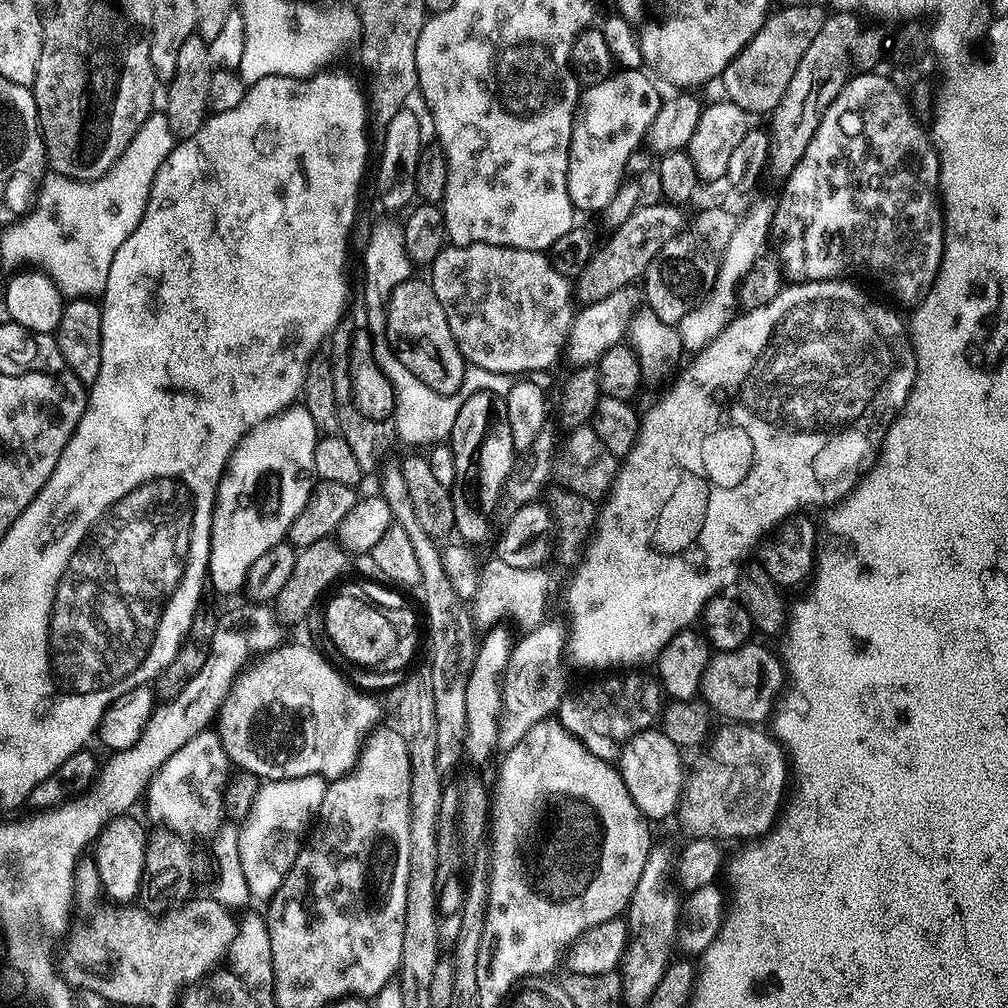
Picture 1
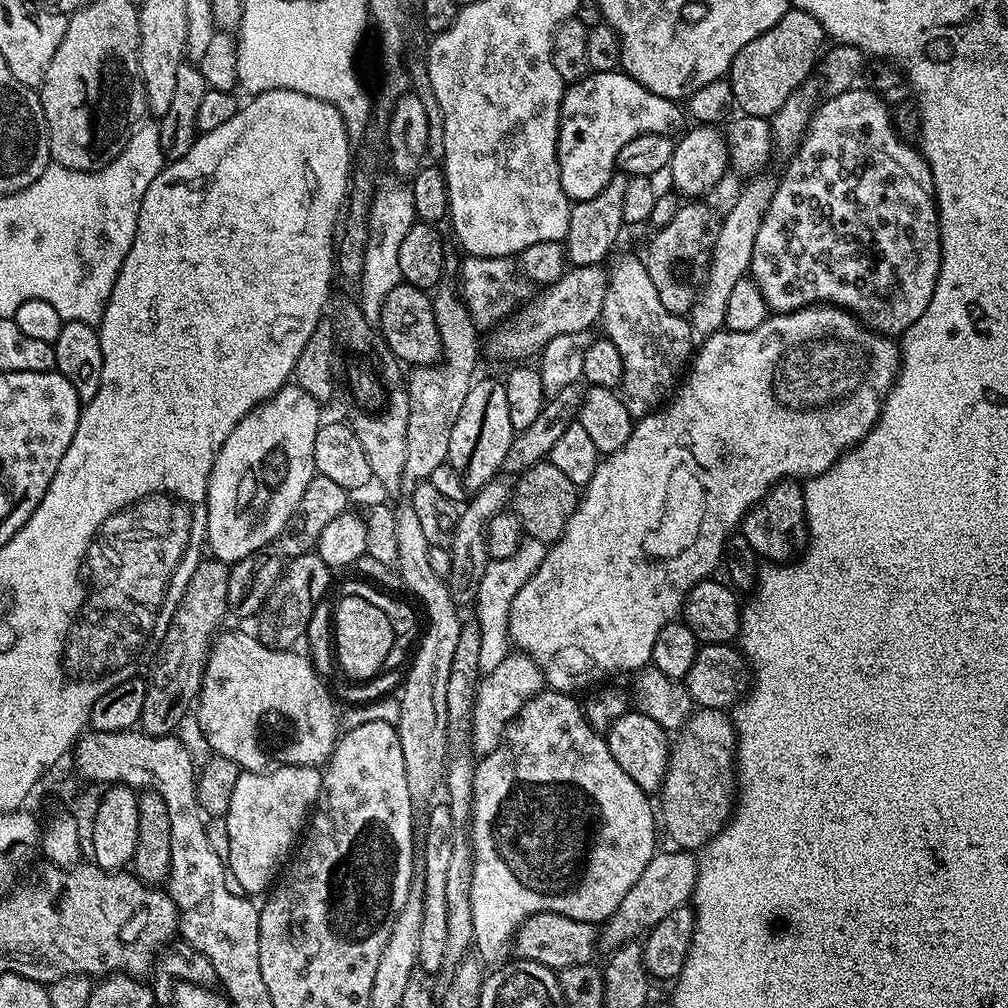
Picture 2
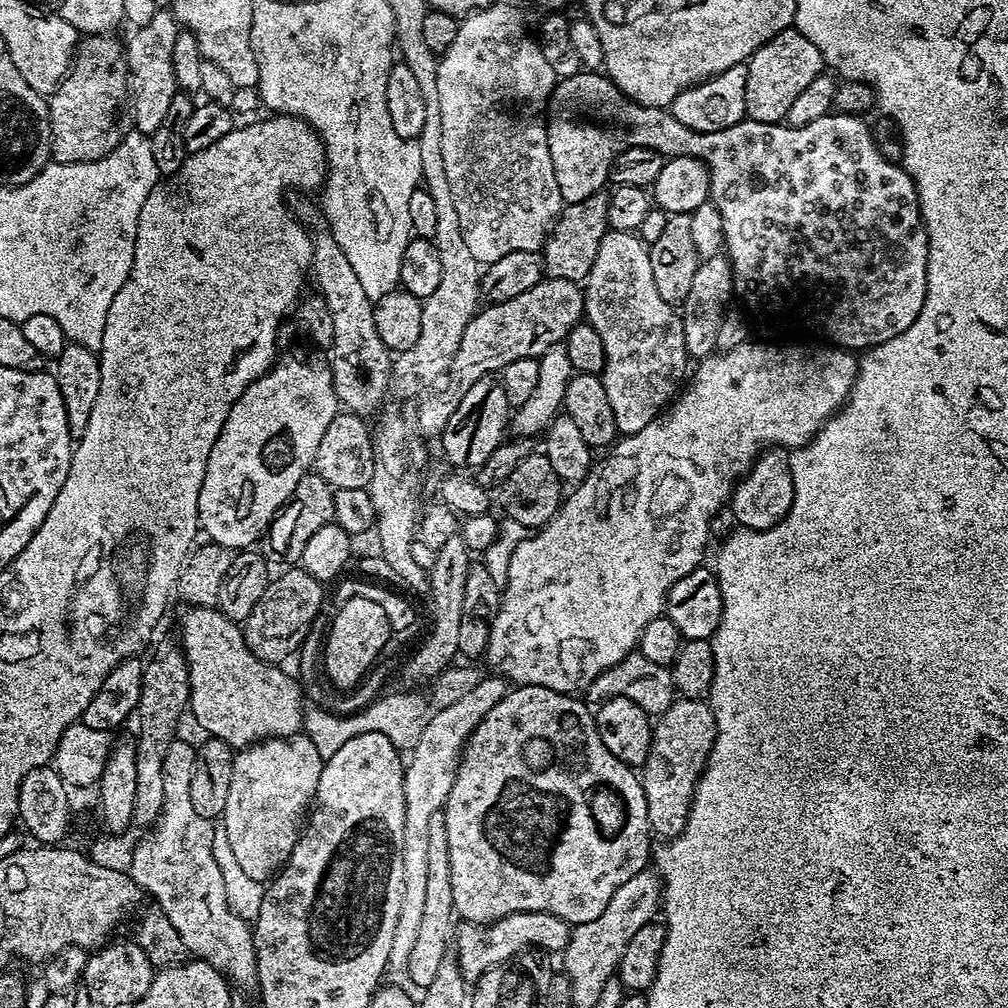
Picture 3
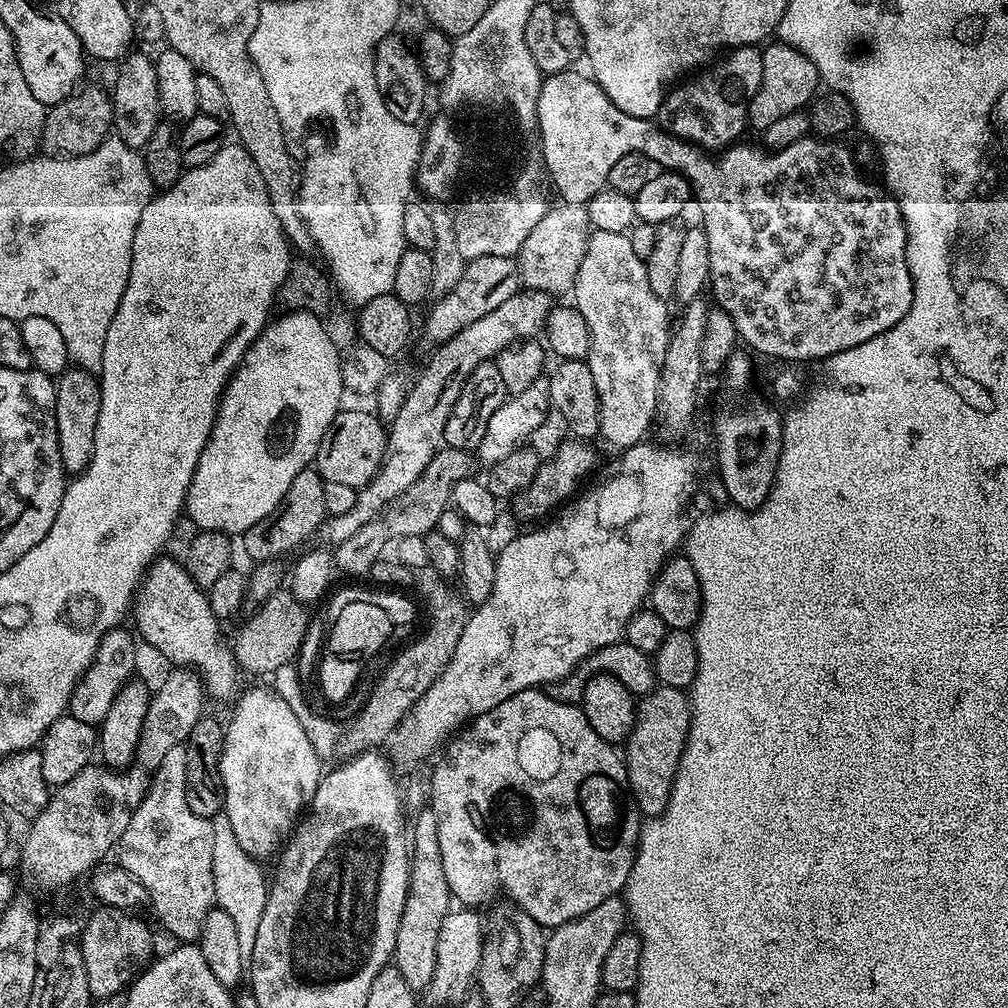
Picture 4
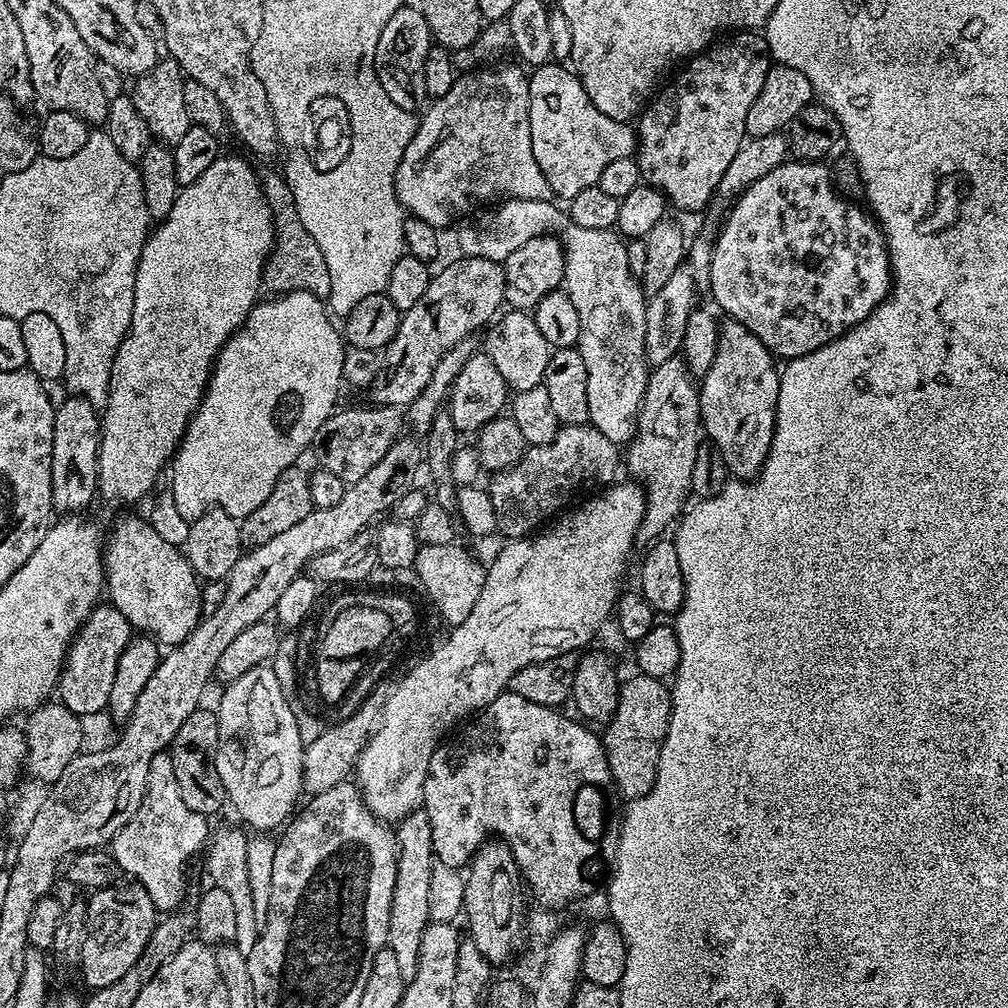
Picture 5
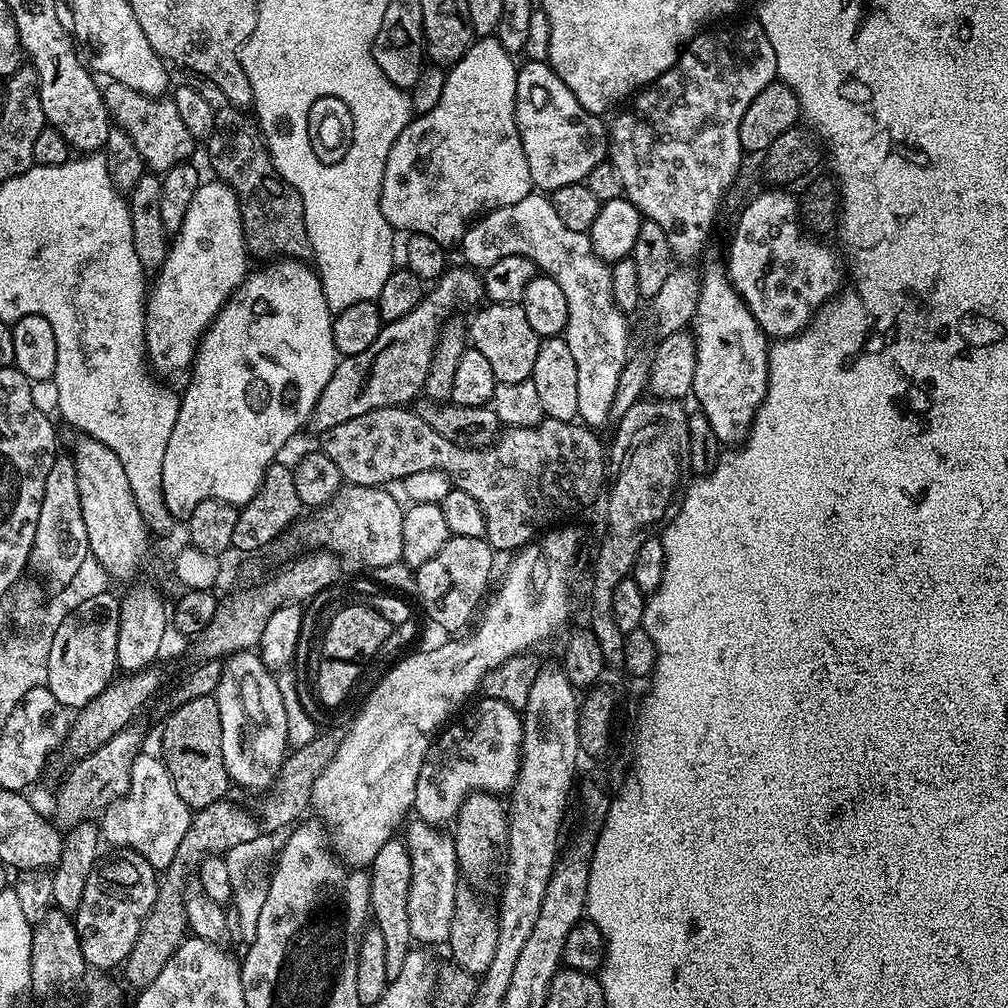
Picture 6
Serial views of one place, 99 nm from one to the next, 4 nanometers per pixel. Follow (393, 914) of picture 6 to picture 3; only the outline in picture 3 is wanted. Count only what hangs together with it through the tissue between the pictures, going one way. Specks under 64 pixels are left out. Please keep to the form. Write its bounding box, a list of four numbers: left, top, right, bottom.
[407,811,454,990]

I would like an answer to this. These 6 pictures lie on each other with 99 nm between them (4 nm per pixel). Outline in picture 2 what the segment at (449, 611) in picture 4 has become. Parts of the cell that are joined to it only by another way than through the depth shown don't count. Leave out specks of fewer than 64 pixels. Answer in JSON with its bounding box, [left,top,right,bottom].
[446,475,514,605]

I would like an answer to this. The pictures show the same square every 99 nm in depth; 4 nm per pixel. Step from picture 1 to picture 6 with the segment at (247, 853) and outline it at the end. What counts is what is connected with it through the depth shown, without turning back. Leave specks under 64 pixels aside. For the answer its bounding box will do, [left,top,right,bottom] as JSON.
[214,651,288,794]

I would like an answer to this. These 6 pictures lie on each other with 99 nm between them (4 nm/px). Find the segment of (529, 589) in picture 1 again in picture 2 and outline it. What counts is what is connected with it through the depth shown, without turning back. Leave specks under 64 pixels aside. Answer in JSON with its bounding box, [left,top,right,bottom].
[474,537,548,675]

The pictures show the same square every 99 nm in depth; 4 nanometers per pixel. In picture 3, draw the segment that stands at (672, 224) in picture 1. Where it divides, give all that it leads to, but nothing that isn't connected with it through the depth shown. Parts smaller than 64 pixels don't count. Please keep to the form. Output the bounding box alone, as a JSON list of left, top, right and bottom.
[415,277,584,437]

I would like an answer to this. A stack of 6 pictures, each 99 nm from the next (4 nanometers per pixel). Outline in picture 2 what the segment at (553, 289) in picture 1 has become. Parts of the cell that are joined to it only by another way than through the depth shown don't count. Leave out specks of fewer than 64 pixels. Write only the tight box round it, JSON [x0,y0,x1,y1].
[459,256,534,330]

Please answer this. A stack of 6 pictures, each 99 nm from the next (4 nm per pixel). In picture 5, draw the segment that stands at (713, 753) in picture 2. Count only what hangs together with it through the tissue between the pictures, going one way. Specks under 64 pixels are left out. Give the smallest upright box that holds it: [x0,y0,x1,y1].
[602,674,672,801]

